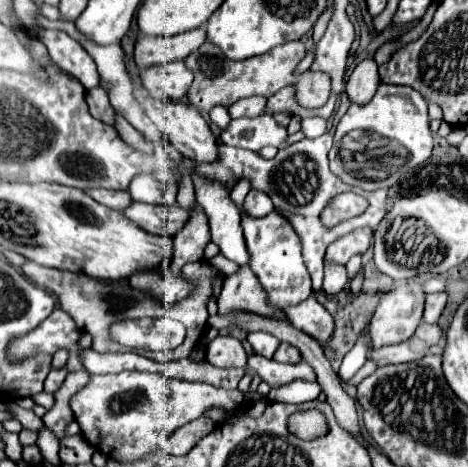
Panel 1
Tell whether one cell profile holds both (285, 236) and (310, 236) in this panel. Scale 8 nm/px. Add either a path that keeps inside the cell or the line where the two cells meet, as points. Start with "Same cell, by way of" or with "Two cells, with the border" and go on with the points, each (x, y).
Two cells, with the border (274, 210), (287, 219), (289, 225), (292, 225), (297, 237), (300, 239), (303, 261), (311, 276), (314, 293)

